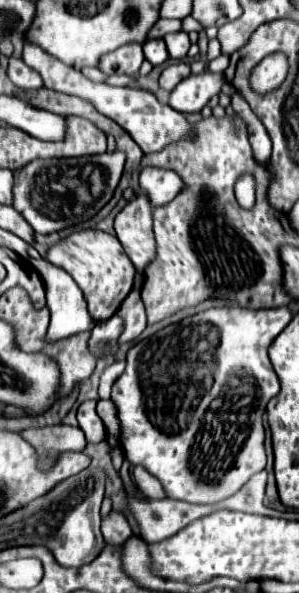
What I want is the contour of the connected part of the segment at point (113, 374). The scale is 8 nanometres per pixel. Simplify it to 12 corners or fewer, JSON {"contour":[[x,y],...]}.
{"contour":[[124,361],[104,369],[98,387],[100,399],[110,399],[112,383],[124,371]]}

